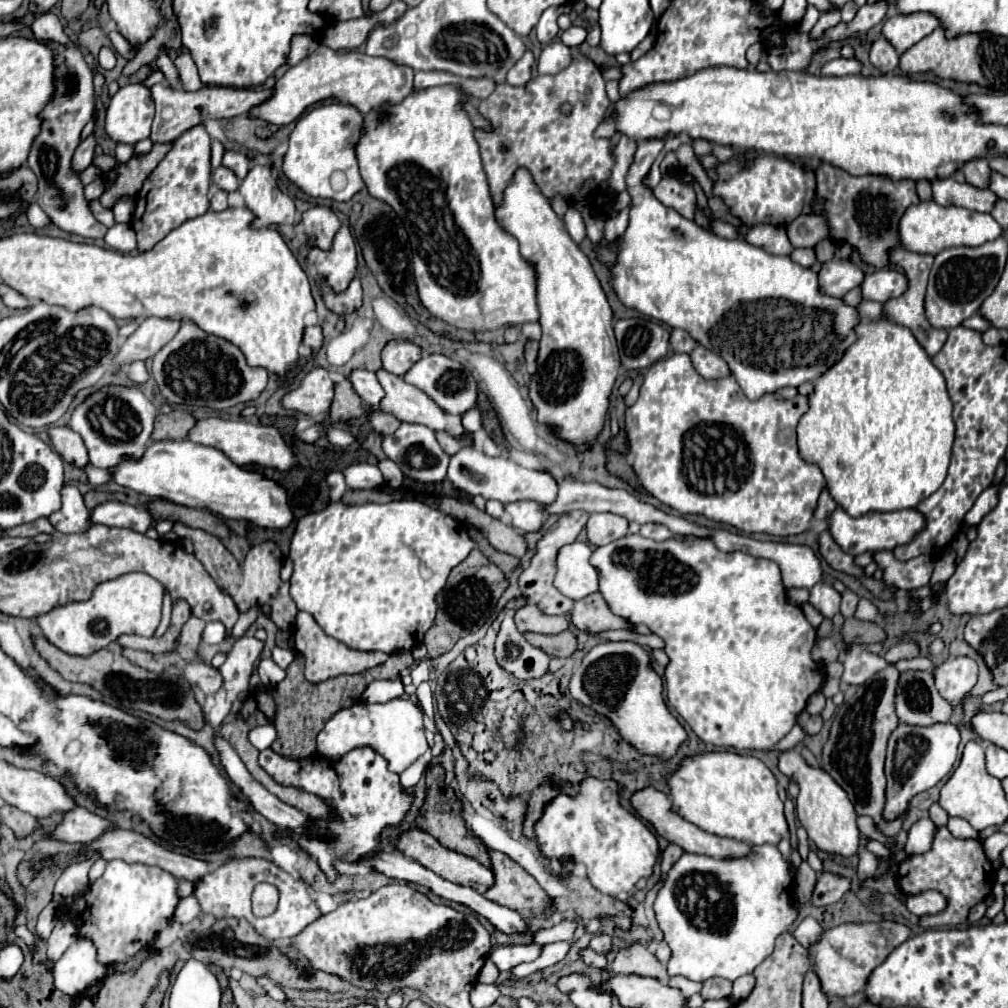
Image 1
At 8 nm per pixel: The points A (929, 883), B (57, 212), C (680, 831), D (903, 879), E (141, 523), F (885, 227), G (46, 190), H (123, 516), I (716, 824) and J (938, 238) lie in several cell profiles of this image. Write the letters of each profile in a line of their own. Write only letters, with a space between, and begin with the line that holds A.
A D
B G
C
E H
F
I
J

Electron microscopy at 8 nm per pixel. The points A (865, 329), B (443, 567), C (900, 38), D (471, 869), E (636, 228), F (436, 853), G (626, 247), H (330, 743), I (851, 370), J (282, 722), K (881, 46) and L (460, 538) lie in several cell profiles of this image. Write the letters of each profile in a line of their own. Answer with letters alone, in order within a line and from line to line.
A I
B L
C
D F
E G
H
J
K

